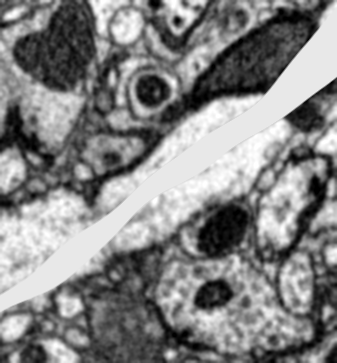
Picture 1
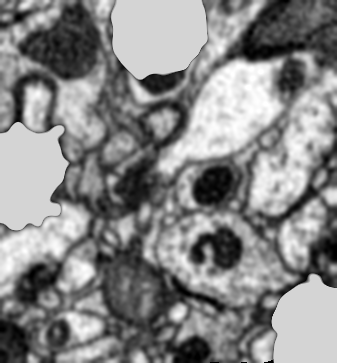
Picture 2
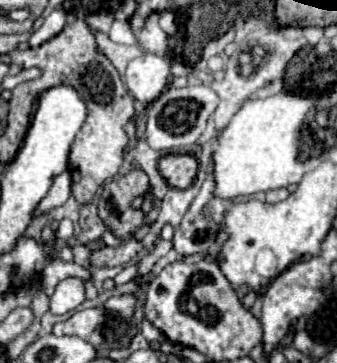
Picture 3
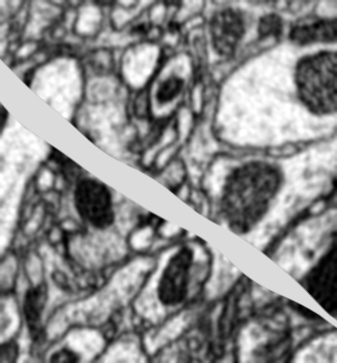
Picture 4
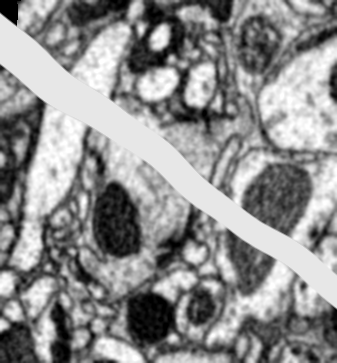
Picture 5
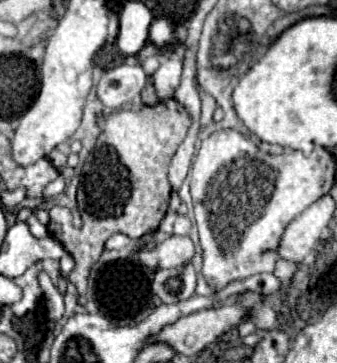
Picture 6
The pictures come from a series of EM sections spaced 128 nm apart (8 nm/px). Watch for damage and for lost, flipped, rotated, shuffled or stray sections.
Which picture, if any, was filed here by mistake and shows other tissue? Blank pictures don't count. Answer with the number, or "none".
none

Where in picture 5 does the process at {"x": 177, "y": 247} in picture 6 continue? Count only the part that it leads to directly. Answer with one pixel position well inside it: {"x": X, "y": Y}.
{"x": 180, "y": 282}

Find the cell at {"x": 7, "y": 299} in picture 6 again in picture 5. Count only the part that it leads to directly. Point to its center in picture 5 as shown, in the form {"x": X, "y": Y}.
{"x": 13, "y": 311}

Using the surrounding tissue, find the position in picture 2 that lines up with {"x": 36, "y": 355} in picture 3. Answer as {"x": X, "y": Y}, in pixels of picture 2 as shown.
{"x": 58, "y": 329}

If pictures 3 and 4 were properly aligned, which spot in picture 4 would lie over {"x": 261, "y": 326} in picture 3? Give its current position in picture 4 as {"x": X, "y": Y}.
{"x": 247, "y": 304}

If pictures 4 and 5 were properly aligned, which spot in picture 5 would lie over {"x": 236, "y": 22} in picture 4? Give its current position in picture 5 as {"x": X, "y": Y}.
{"x": 267, "y": 34}

